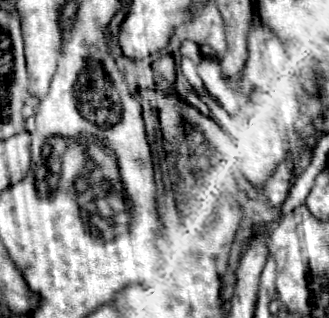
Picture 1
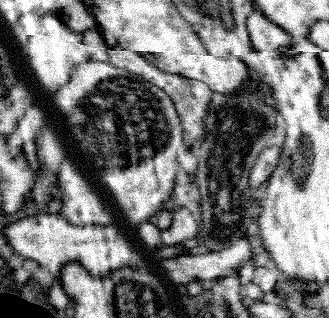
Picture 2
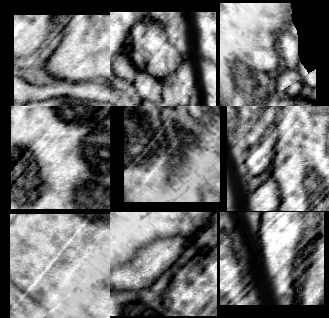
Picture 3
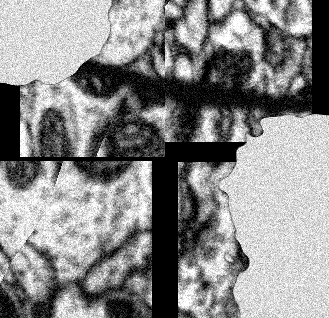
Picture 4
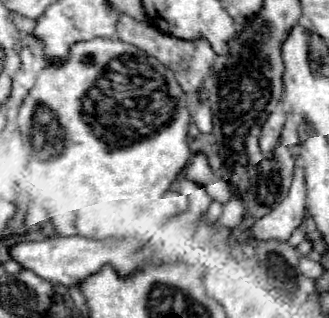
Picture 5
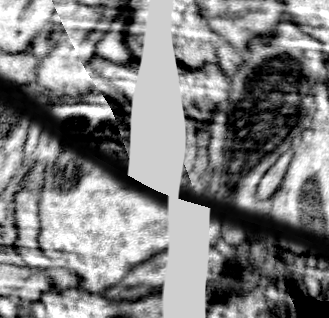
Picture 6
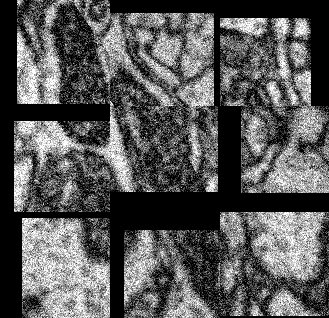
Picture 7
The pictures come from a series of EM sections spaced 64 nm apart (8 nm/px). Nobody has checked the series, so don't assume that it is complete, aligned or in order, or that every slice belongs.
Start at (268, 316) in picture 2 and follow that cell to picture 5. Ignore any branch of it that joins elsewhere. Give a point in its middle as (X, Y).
(311, 269)

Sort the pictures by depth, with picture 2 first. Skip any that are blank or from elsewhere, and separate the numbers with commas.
2, 5, 6, 3, 4, 1, 7

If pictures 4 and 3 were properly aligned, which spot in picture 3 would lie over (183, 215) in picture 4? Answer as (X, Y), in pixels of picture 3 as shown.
(181, 222)

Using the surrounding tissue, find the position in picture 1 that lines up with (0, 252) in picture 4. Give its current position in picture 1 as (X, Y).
(15, 264)

